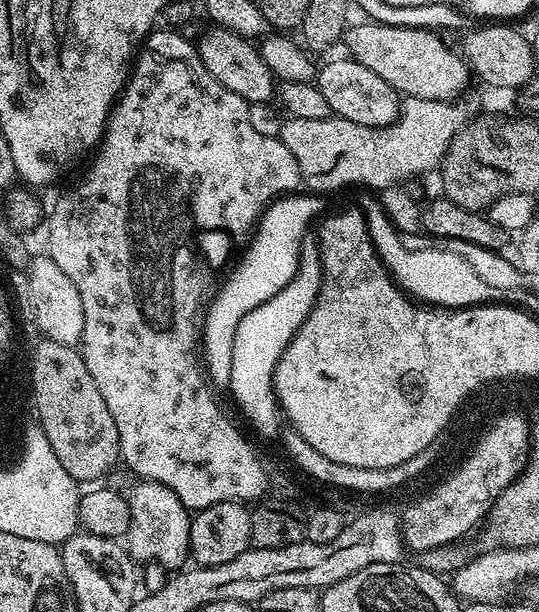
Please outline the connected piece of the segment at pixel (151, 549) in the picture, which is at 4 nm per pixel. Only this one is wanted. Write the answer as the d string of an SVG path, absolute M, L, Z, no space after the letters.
M140 479L132 487L132 492L127 492L128 508L130 509L130 521L126 530L126 550L133 560L144 563L161 563L164 567L180 569L185 566L184 558L189 558L188 542L190 541L190 511L178 501L178 497L170 488L161 483L155 483L149 479Z

